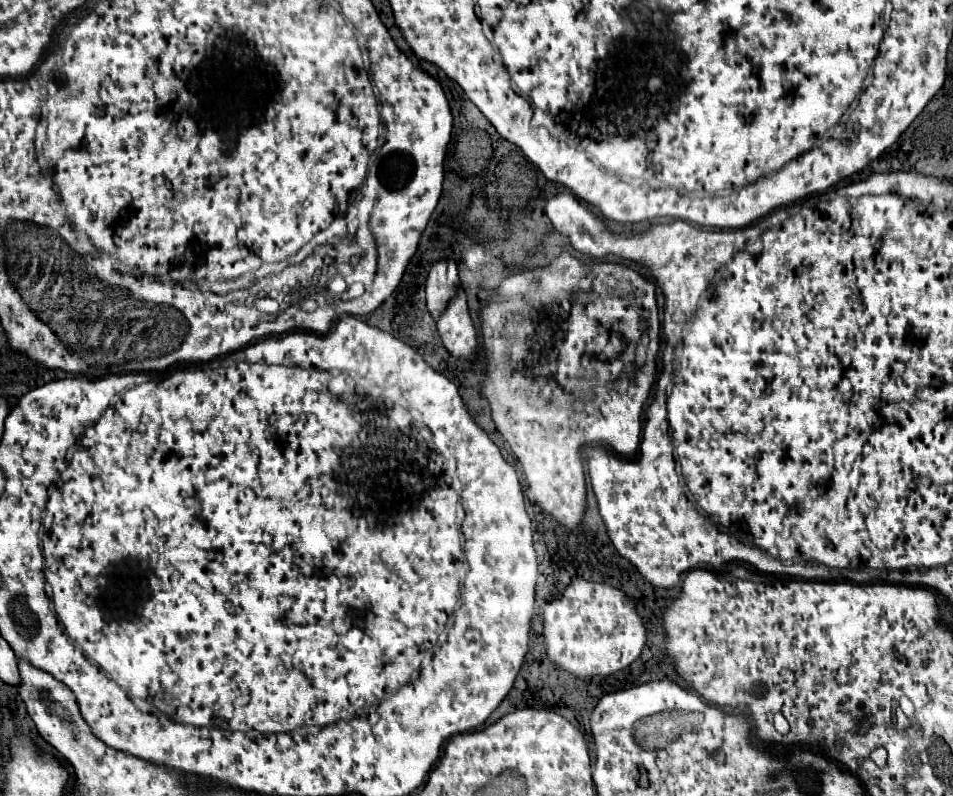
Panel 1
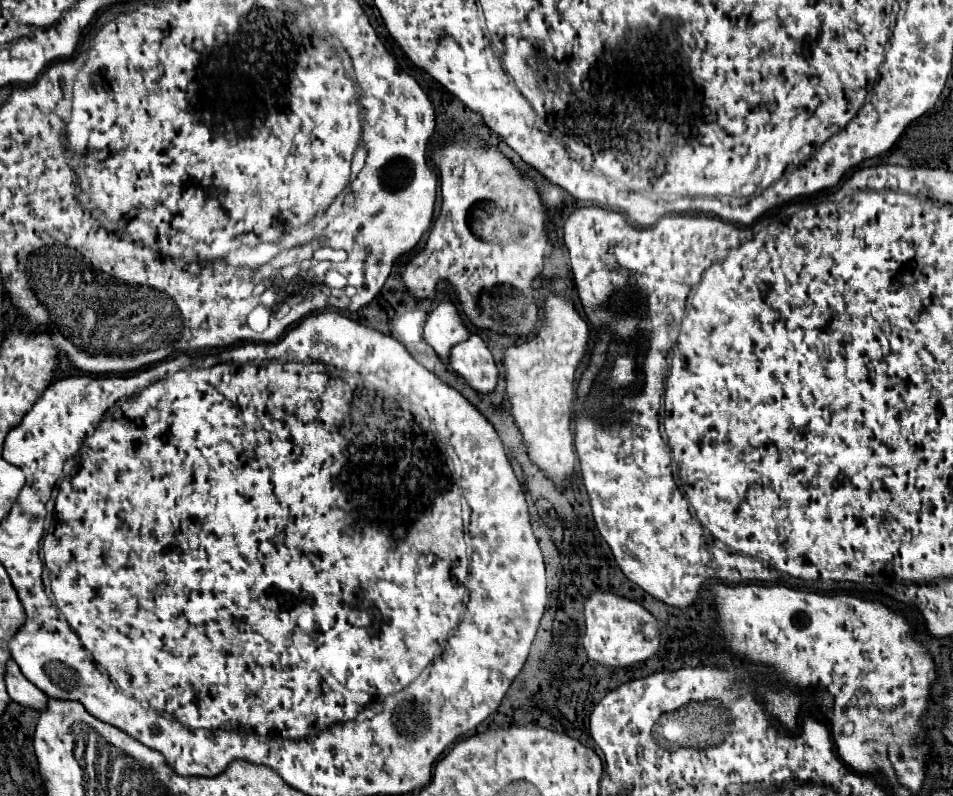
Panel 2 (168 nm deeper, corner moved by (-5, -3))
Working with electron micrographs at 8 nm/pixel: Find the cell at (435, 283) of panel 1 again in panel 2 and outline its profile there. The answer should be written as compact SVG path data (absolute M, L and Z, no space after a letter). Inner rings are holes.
M442 300L424 326L424 340L436 350L444 364L450 362L448 356L454 344L464 342L468 336L470 332L462 324L460 314L450 300Z

